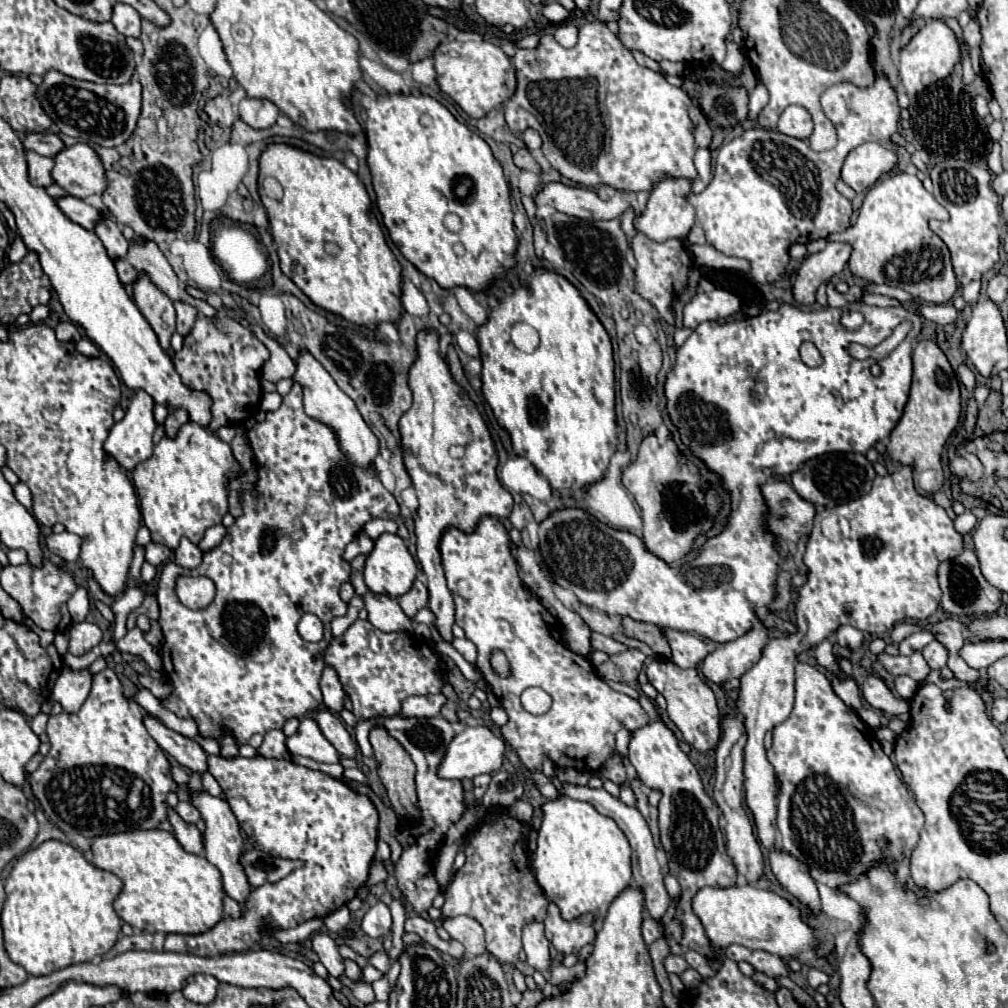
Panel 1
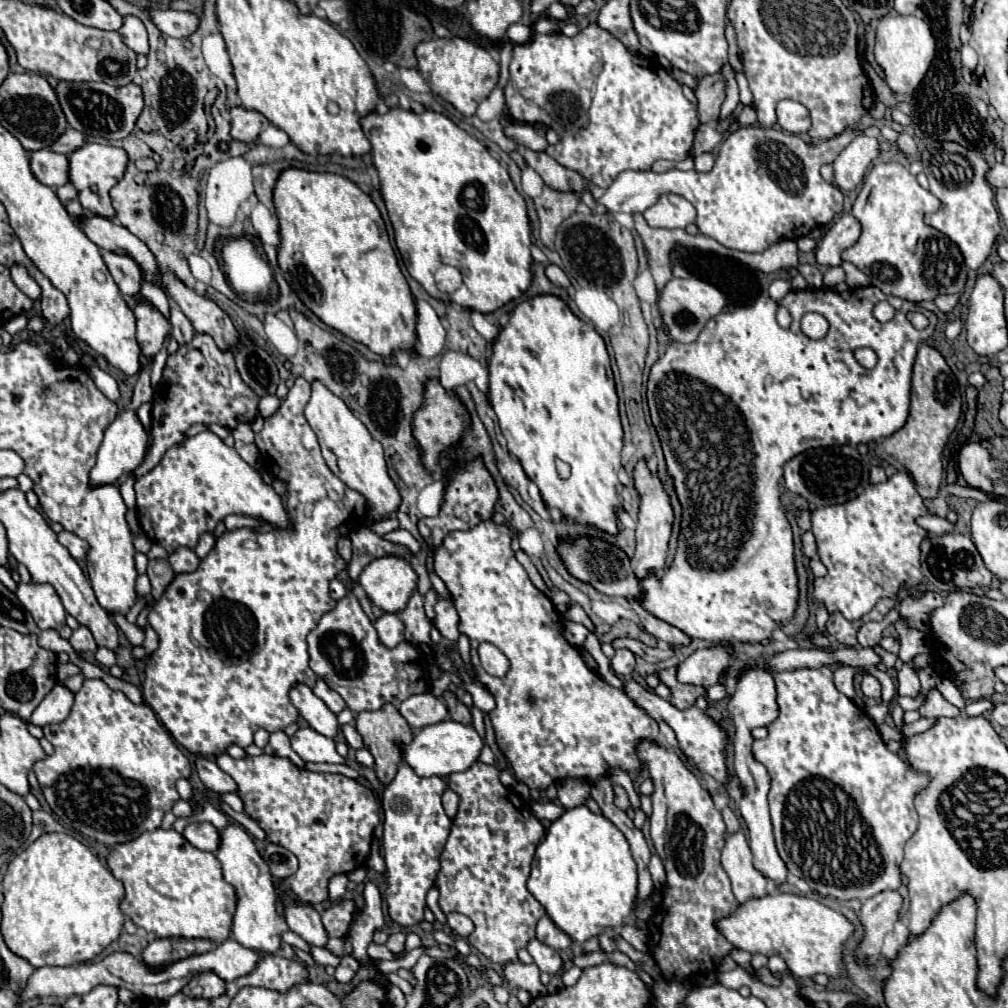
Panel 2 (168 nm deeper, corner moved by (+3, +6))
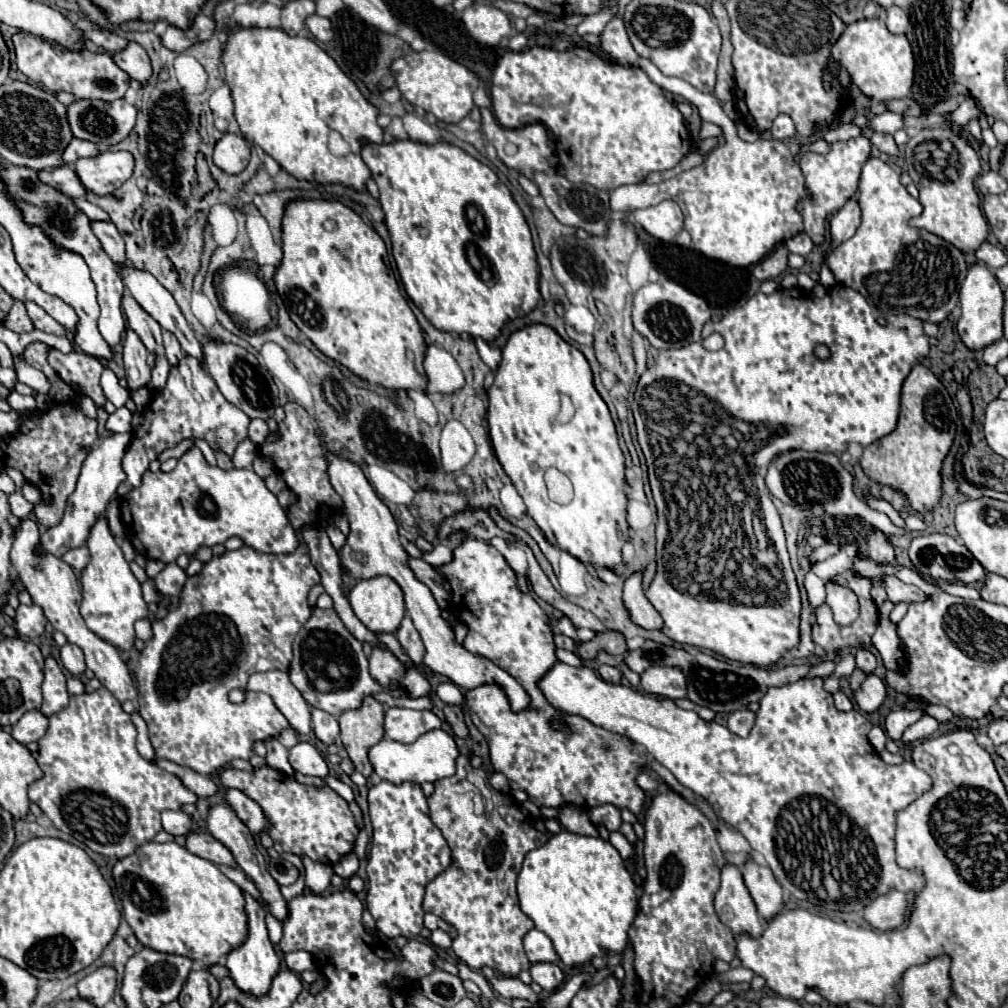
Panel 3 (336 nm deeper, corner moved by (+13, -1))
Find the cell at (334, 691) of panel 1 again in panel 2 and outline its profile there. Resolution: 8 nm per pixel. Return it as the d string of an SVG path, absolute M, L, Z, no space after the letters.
M317 679L317 685L315 685L313 693L315 693L319 699L323 699L333 713L339 713L339 711L345 707L343 697L341 697L337 691L333 691L331 687L327 687L327 683L323 683L323 679Z

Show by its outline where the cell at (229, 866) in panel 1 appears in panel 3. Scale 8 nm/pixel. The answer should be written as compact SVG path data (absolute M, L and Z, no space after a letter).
M245 894L245 900L247 900L247 916L249 916L249 936L247 936L247 942L239 948L235 948L229 956L227 956L227 970L229 970L229 976L233 978L235 986L247 994L251 994L253 998L263 998L269 988L271 988L271 982L273 978L277 976L279 972L279 966L281 966L281 960L279 956L275 954L273 950L273 944L269 942L269 936L267 936L267 928L265 928L265 908L259 906L249 894Z

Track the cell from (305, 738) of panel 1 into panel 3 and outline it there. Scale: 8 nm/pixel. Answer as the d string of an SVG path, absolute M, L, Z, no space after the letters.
M299 742L289 750L289 762L295 772L305 774L305 776L319 776L323 778L327 774L327 764L317 752L315 746L309 742Z

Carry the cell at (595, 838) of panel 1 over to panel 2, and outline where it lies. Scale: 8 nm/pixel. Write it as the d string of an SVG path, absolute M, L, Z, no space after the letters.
M577 805L565 809L545 831L545 839L535 851L527 889L561 931L583 943L603 933L605 927L621 925L623 917L633 911L637 867L625 835L603 815Z

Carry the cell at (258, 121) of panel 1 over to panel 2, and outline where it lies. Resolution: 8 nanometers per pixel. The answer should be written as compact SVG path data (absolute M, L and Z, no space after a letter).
M233 107L231 109L231 135L237 141L253 141L257 135L269 127L269 121L265 115L259 115L259 111L247 111L247 107Z

